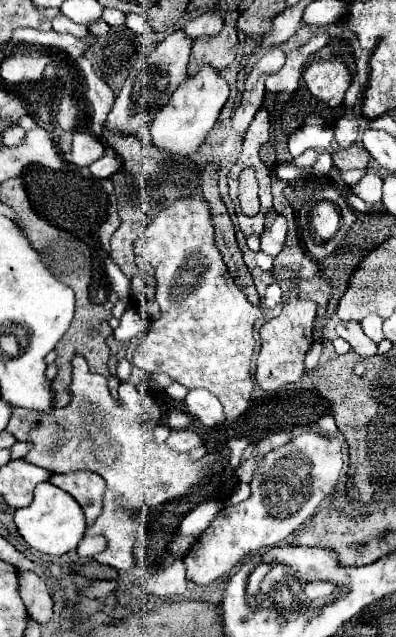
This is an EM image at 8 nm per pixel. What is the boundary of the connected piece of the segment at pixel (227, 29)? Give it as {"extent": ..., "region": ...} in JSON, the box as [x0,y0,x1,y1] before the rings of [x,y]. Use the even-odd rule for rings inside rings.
{"extent":[188,24,238,76],"region":[[[226,24],[218,36],[196,40],[188,62],[188,76],[196,74],[200,66],[212,66],[214,70],[222,72],[228,64],[236,60],[238,44],[238,32],[230,24]]]}

